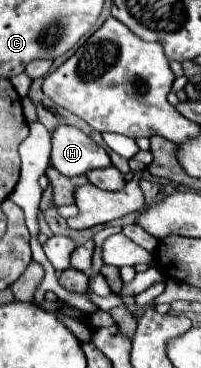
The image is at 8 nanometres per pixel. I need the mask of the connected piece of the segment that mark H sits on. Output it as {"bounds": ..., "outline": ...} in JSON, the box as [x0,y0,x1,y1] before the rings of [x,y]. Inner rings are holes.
{"bounds":[50,125,110,177],"outline":[[[56,125],[50,133],[52,153],[50,165],[66,177],[84,175],[92,169],[110,167],[108,153],[88,135],[70,125]]]}

